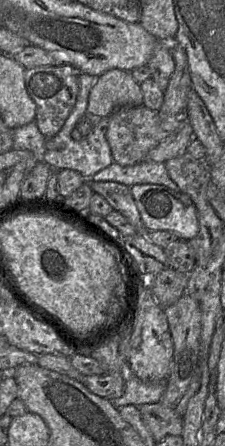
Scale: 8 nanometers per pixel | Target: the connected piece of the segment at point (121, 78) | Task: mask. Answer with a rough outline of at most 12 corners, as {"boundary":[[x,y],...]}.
{"boundary":[[112,69],[96,78],[87,112],[108,118],[142,104],[130,71]]}

